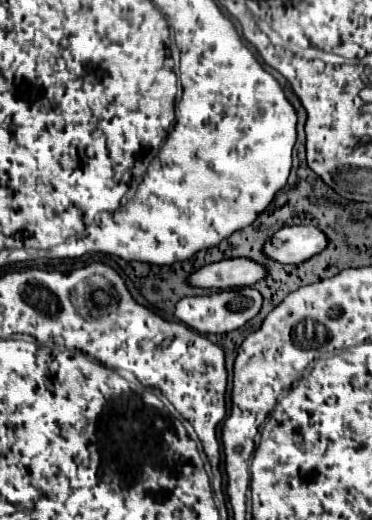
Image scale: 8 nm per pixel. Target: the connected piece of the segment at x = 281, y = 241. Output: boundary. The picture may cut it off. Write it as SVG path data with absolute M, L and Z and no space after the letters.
M282 227L264 245L268 257L278 263L304 263L328 247L328 237L318 227Z

